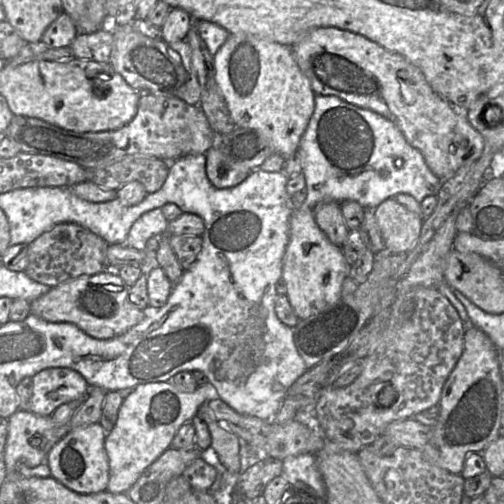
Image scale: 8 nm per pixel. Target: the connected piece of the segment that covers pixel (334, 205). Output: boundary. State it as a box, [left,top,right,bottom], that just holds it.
[315,202,349,246]

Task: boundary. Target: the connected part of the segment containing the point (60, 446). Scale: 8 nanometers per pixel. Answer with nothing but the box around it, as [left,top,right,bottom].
[45,423,109,494]

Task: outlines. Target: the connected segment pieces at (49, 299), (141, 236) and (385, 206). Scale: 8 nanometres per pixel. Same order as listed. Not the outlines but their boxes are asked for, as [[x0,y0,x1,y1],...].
[[30,271,144,339],[125,208,168,251],[374,198,423,254]]

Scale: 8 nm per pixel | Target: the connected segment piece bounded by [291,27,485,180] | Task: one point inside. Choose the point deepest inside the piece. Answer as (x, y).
(338, 62)

